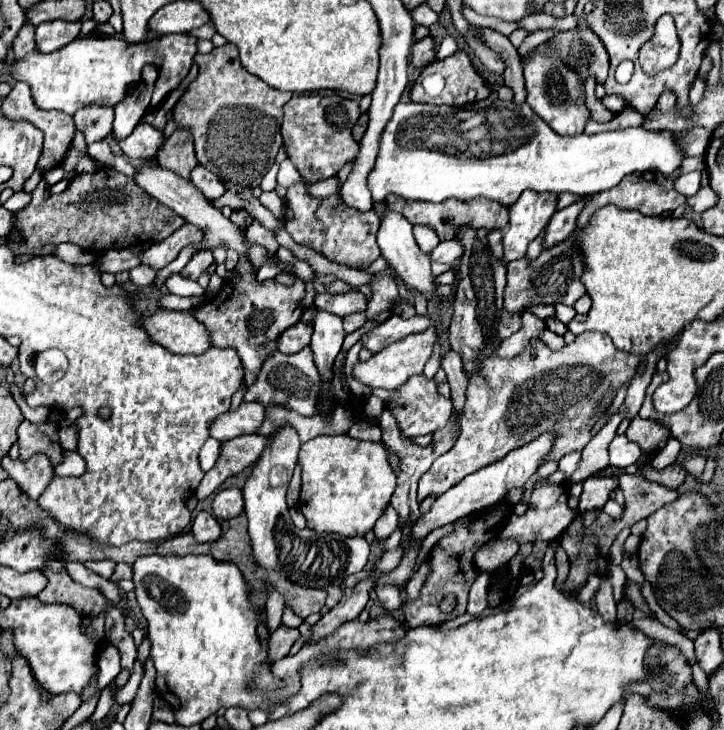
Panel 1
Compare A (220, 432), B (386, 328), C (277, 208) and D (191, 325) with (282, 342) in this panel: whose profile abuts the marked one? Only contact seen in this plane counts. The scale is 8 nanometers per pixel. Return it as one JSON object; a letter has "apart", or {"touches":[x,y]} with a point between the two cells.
{"A":"apart","B":"apart","C":"apart","D":"apart"}

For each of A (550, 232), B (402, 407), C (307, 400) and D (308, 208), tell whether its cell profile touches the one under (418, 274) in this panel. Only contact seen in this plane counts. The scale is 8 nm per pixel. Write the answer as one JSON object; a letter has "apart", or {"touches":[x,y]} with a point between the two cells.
{"A":"apart","B":"apart","C":"apart","D":{"touches":[376,237]}}

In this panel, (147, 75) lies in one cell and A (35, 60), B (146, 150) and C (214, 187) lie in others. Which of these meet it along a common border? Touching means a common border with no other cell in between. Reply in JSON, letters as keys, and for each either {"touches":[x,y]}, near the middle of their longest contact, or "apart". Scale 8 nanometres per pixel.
{"A":{"touches":[138,78]},"B":{"touches":[129,133]},"C":"apart"}

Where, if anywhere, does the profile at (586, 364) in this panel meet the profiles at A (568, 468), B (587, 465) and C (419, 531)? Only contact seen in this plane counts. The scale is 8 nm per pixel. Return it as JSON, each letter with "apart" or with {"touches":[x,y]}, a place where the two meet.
{"A":{"touches":[568,453]},"B":{"touches":[588,442]},"C":{"touches":[505,456]}}

